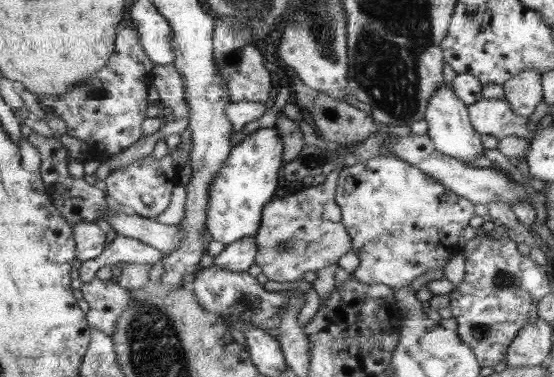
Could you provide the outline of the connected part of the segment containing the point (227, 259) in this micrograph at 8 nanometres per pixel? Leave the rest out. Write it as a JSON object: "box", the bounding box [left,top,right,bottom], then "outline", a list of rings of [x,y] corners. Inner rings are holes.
{"box":[214,235,257,273],"outline":[[[249,235],[247,238],[229,243],[214,257],[214,264],[226,271],[243,273],[255,264],[256,254],[257,245],[254,236]]]}

